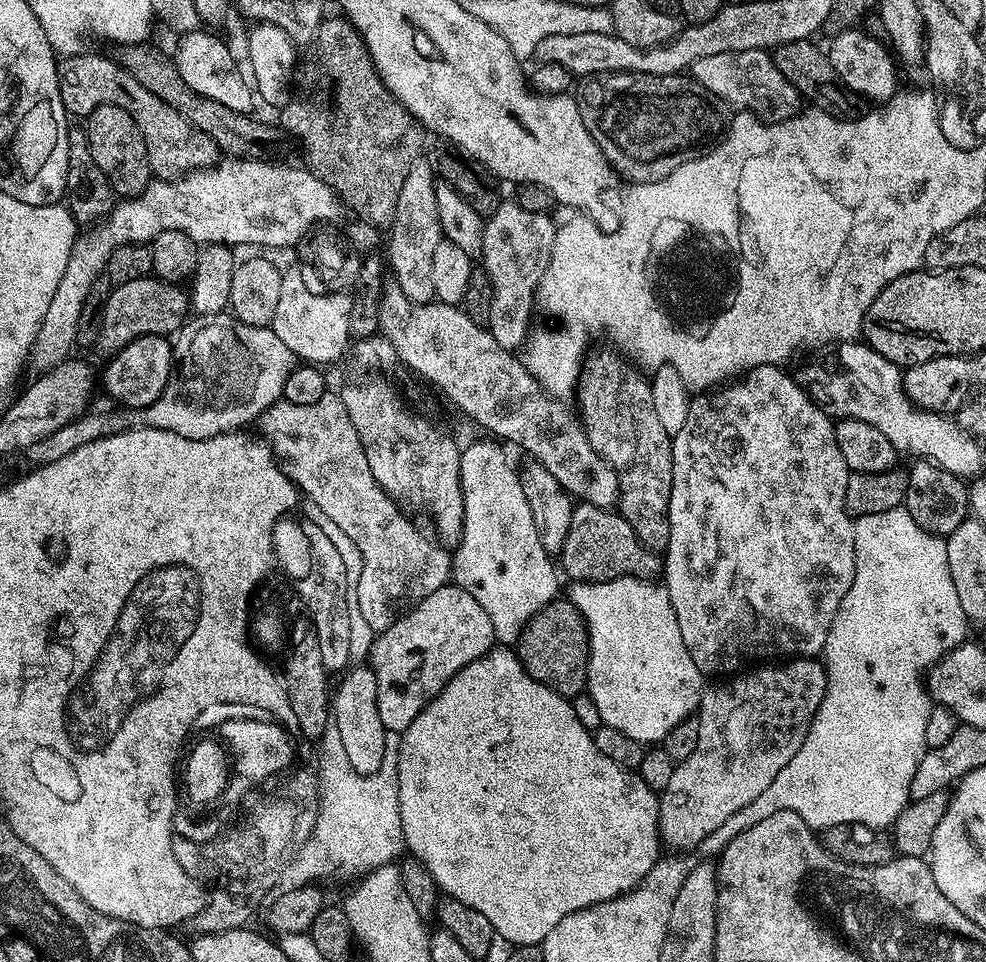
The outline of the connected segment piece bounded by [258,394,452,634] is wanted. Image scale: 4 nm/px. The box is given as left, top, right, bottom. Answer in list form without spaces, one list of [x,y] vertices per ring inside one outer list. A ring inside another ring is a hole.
[[[325,394],[318,398],[318,402],[309,404],[295,404],[281,398],[259,413],[259,424],[259,435],[268,441],[273,453],[281,461],[288,460],[287,467],[297,489],[303,495],[305,492],[312,499],[311,503],[325,512],[326,518],[336,522],[339,529],[361,551],[362,572],[354,582],[354,608],[373,633],[384,632],[396,621],[397,616],[449,583],[452,574],[449,549],[439,539],[431,535],[428,537],[404,513],[407,511],[384,493],[370,470],[370,462],[366,460],[366,450],[358,430],[354,422],[350,422],[350,414],[346,412],[346,406],[342,406],[339,395]]]

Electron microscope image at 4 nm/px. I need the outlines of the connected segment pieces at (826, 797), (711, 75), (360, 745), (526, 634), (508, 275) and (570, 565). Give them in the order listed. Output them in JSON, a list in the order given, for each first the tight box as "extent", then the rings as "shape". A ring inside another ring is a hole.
[{"extent":[758,506,970,830],"shape":[[[903,506],[857,515],[852,526],[852,533],[854,534],[854,562],[856,563],[854,578],[850,582],[850,590],[846,590],[838,610],[828,621],[826,631],[822,636],[822,663],[827,676],[824,697],[817,704],[816,711],[812,713],[806,725],[806,731],[803,733],[804,741],[802,741],[802,736],[791,755],[781,763],[776,776],[766,786],[758,801],[759,807],[764,807],[765,813],[785,808],[802,817],[813,830],[823,830],[834,824],[865,824],[877,830],[884,830],[891,825],[904,805],[909,803],[908,787],[914,778],[914,770],[918,766],[920,757],[926,751],[924,735],[930,709],[930,697],[925,681],[922,679],[922,672],[920,676],[920,668],[927,669],[935,664],[944,653],[951,652],[957,644],[965,643],[967,636],[964,635],[967,634],[968,628],[970,629],[970,622],[958,602],[958,590],[954,590],[954,578],[950,578],[950,566],[946,558],[948,545],[945,537],[923,528]]]},{"extent":[690,50,801,122],"shape":[[[738,50],[737,52],[723,52],[710,54],[710,58],[698,58],[690,69],[693,80],[697,80],[710,94],[714,94],[725,105],[736,110],[747,110],[769,122],[786,120],[801,111],[801,89],[778,70],[771,51]]]},{"extent":[330,664,387,775],"shape":[[[366,664],[349,667],[341,678],[330,700],[333,727],[336,727],[338,734],[341,735],[346,758],[349,759],[354,770],[358,770],[363,775],[375,774],[380,769],[386,752],[385,734],[387,732],[378,715],[377,678],[372,668]]]},{"extent":[519,598,588,694],"shape":[[[555,598],[549,601],[523,627],[519,640],[519,658],[525,670],[535,680],[565,694],[575,694],[585,687],[588,671],[588,628],[571,600]]]},{"extent":[479,203,557,349],"shape":[[[497,203],[494,211],[484,221],[484,237],[479,255],[484,259],[482,271],[488,275],[488,280],[492,284],[492,301],[486,327],[492,333],[492,337],[506,349],[519,349],[528,339],[530,321],[534,316],[534,293],[538,273],[552,251],[556,230],[557,225],[552,224],[551,218],[546,213],[531,212],[520,204]]]},{"extent":[558,502,662,582],"shape":[[[583,502],[577,503],[572,509],[570,530],[566,534],[566,542],[560,547],[558,564],[562,572],[564,567],[565,574],[572,582],[613,580],[619,575],[652,578],[662,568],[661,557],[639,540],[630,522],[626,522],[619,511]]]}]

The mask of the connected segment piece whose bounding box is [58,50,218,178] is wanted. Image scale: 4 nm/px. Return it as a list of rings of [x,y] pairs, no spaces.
[[[81,51],[75,56],[64,56],[58,64],[60,97],[65,113],[72,112],[80,118],[87,118],[99,104],[113,104],[126,110],[134,118],[148,151],[148,167],[157,177],[176,178],[185,170],[206,168],[218,160],[216,143],[202,134],[174,106],[166,106],[158,94],[146,90],[134,74],[122,67],[115,59],[99,56],[96,52]]]

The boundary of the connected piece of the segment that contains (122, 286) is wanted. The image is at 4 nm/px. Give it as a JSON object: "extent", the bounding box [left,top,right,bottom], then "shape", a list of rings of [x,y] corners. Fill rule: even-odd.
{"extent":[97,275,190,354],"shape":[[[151,275],[117,283],[99,309],[97,346],[107,354],[115,354],[139,336],[168,336],[175,333],[185,323],[184,311],[187,313],[190,308],[189,293],[180,288],[183,287],[179,283],[153,278]]]}

